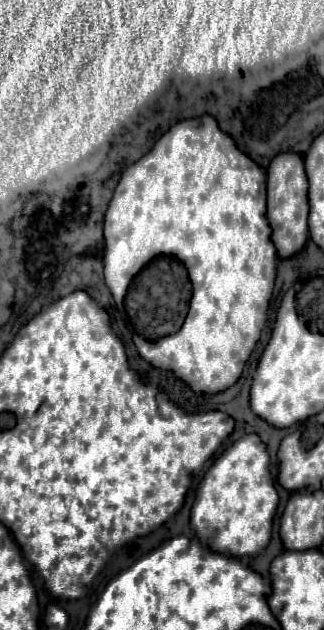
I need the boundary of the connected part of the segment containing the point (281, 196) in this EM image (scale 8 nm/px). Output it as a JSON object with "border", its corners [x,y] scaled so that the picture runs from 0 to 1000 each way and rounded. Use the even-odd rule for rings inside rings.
{"border":[[[861,243],[843,249],[824,268],[824,348],[843,363],[843,386],[861,398],[861,408],[892,408],[917,402],[948,383],[948,278],[935,249],[923,243]]]}

